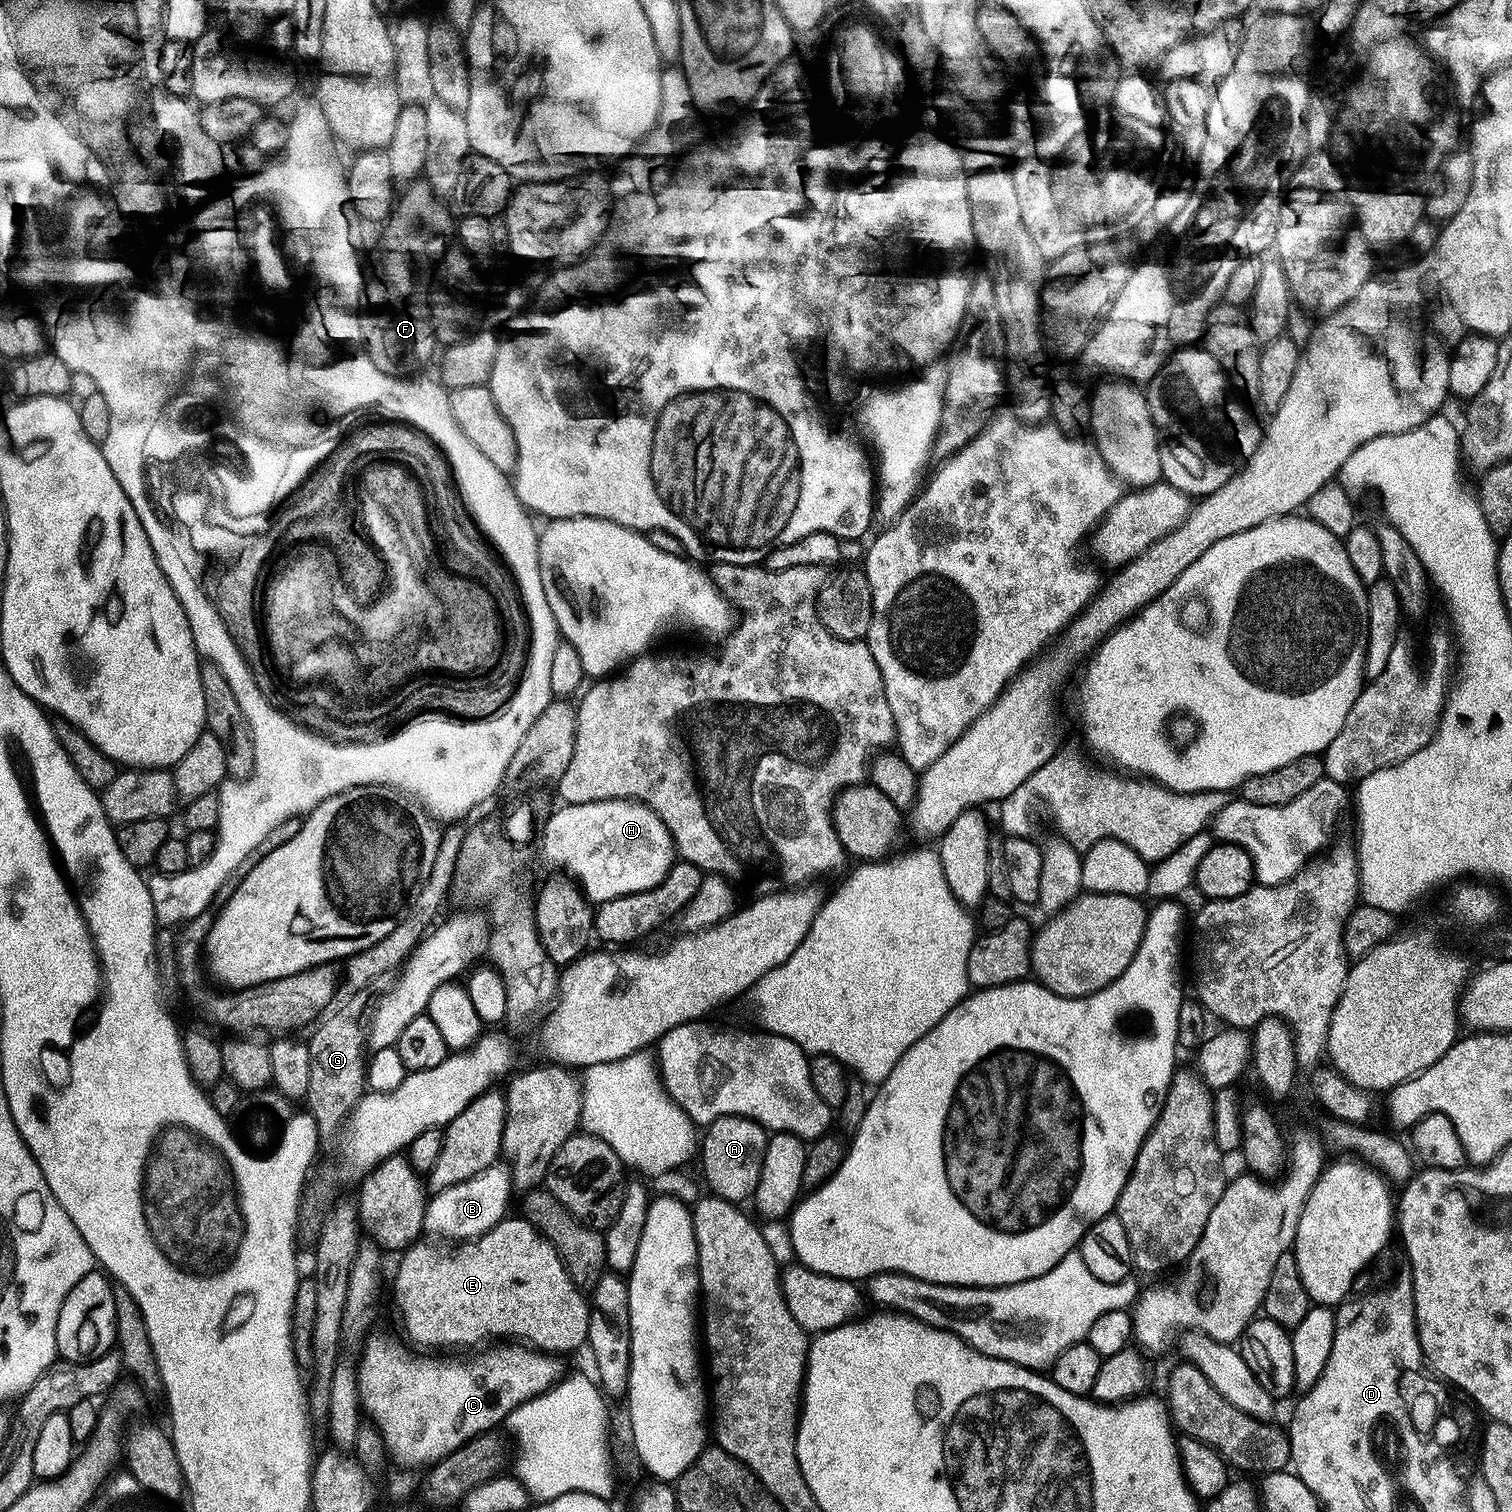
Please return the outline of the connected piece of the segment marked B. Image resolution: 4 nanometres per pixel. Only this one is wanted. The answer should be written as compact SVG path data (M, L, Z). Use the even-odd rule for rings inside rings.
M503 1163L492 1164L482 1174L474 1174L474 1178L466 1178L466 1182L458 1182L458 1186L439 1189L429 1199L424 1219L424 1232L444 1242L474 1240L509 1215L508 1199L514 1193L512 1172L504 1169Z

